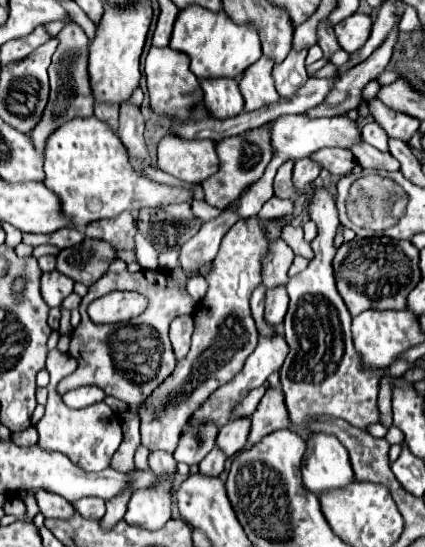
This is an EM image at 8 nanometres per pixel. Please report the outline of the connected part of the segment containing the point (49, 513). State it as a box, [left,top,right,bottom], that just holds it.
[36,491,74,519]

